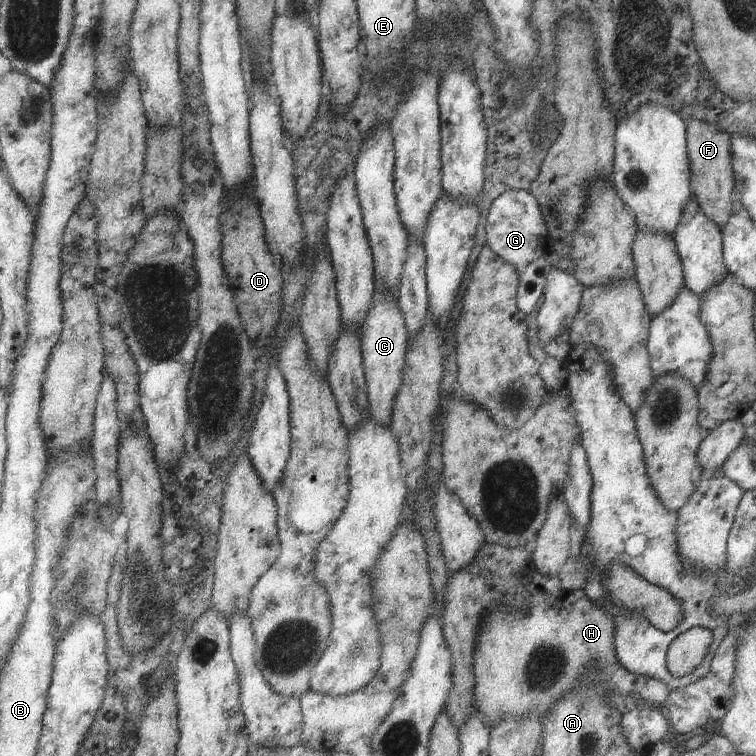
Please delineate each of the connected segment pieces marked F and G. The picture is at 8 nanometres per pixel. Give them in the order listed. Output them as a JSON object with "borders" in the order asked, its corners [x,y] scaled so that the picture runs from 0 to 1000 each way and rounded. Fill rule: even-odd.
{"borders":[[[[909,157],[906,163],[914,257],[927,280],[952,303],[960,298],[970,278],[967,254],[970,254],[971,238],[966,216],[966,183],[952,168],[944,168],[919,157]]],[[[667,253],[649,263],[644,295],[644,323],[665,344],[676,348],[685,357],[688,378],[685,381],[685,406],[702,415],[713,397],[718,394],[725,378],[725,362],[734,352],[730,317],[716,286],[712,265],[700,253]]]]}

